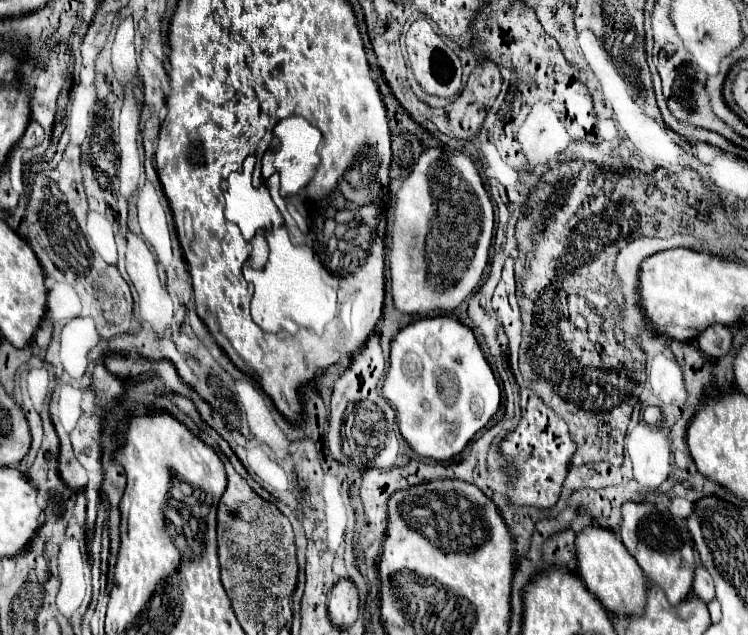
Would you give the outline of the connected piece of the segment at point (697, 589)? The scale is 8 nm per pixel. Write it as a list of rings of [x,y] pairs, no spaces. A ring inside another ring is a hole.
[[[698,566],[694,570],[694,582],[692,582],[692,592],[704,600],[704,602],[710,602],[714,598],[714,582],[712,582],[712,576],[710,572],[704,568],[704,566]]]

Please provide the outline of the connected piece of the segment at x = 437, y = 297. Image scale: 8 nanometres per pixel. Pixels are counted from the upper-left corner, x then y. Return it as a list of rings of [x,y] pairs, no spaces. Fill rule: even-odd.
[[[426,148],[396,198],[396,242],[390,248],[390,286],[394,306],[408,316],[452,314],[480,284],[494,234],[494,208],[480,170],[466,154]]]

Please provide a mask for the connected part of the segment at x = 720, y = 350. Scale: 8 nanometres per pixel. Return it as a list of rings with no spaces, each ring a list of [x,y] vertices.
[[[716,324],[716,326],[710,326],[706,328],[698,338],[698,348],[708,354],[710,358],[720,358],[724,354],[728,354],[730,350],[730,344],[732,344],[732,332],[728,326],[722,326],[722,324]]]

